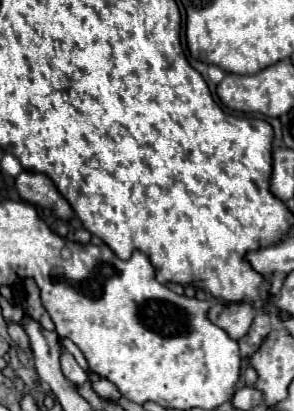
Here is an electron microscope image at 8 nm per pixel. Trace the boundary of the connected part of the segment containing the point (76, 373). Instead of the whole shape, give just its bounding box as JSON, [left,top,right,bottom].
[61,350,87,386]

